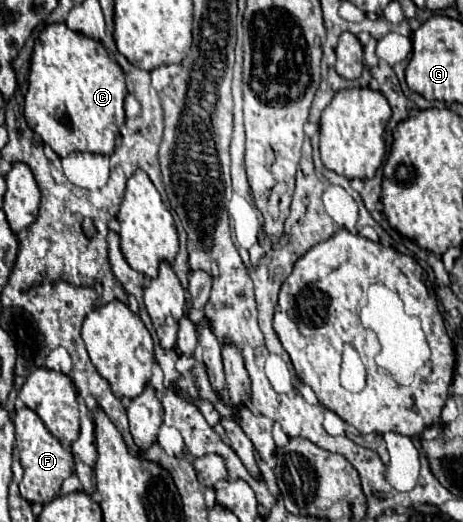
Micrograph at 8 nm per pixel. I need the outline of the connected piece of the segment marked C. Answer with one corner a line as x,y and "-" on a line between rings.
53,23
41,31
31,59
29,91
25,95
25,119
29,127
37,135
41,135
41,139
59,157
67,157
73,151
111,155
115,151
115,139
121,127
125,125
125,107
123,107
125,95
127,95
125,73
107,55
105,47
99,41
71,31
65,23

